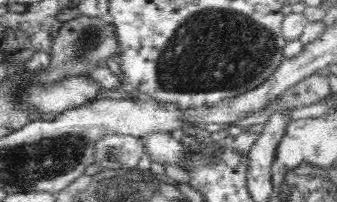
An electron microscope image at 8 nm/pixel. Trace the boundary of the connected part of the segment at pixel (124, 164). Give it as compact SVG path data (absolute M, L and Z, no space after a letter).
M107 137L95 145L95 164L104 170L136 170L141 157L145 157L145 141L135 137Z

